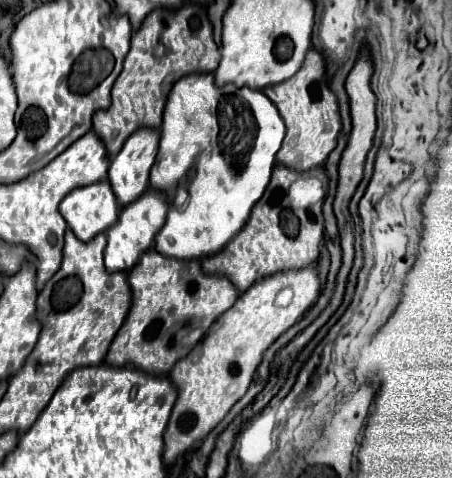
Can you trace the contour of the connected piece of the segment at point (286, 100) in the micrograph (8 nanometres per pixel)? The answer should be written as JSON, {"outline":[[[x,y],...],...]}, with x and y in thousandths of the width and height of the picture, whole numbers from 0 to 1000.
{"outline":[[[686,105],[677,113],[668,142],[646,163],[580,188],[611,218],[633,259],[633,289],[624,297],[624,310],[611,322],[611,339],[619,347],[637,347],[642,356],[655,356],[655,360],[704,351],[721,339],[726,322],[743,305],[743,289],[757,259],[752,259],[743,201],[730,192],[730,180],[717,155],[721,151],[717,151],[712,117],[699,105]]]}

